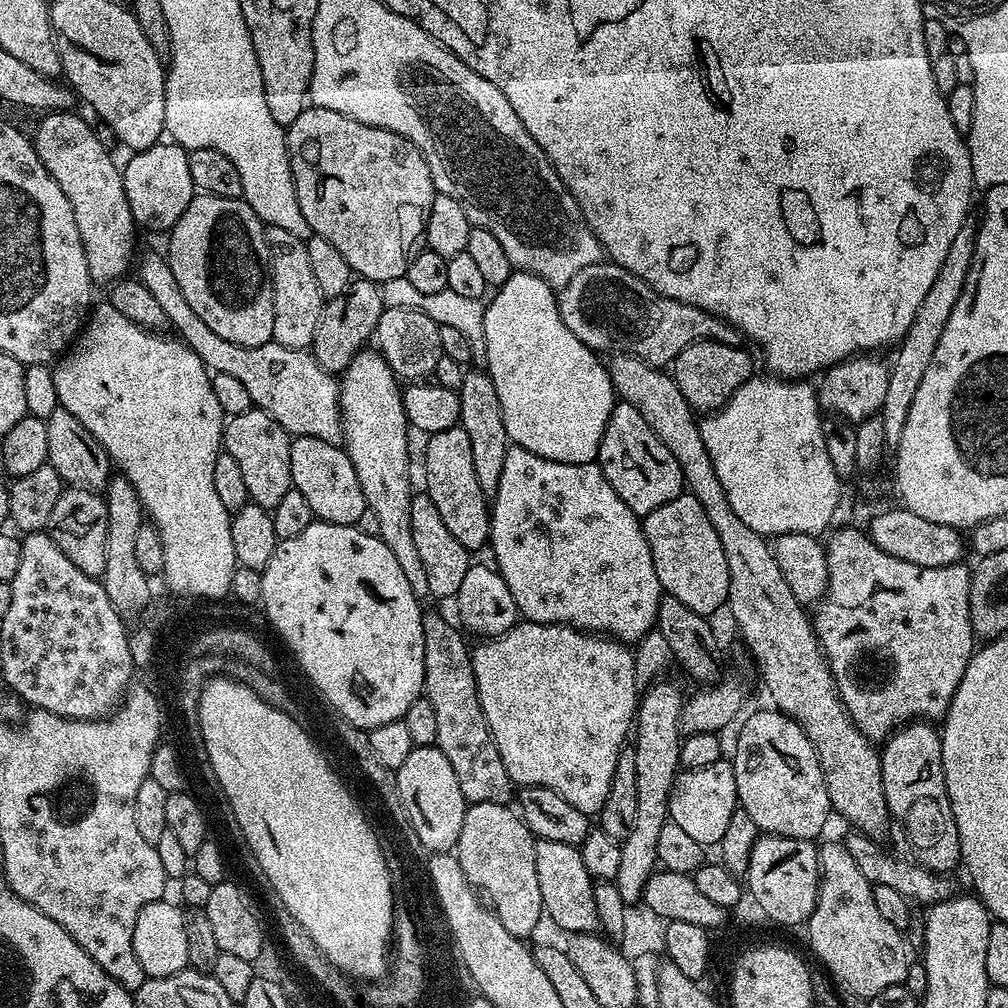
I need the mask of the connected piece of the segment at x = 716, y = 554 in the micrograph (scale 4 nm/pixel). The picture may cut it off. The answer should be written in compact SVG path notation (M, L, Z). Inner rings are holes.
M682 494L658 506L658 510L643 517L642 523L661 589L706 617L723 609L728 603L730 570L726 566L722 542L718 542L718 533L710 526L702 502L691 494Z

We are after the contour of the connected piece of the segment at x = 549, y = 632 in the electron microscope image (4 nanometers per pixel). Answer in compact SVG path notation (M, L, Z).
M517 622L512 625L509 632L503 632L500 636L491 637L487 643L480 642L480 645L471 649L472 669L474 670L474 682L478 686L478 702L482 706L482 714L486 718L486 722L490 726L490 734L494 738L494 746L498 750L498 754L502 754L502 766L506 766L506 774L511 778L513 785L529 788L530 786L546 786L546 790L554 790L554 794L562 794L562 798L566 798L566 802L570 802L570 806L578 806L578 810L582 810L590 818L595 817L606 802L606 794L610 794L610 782L614 778L614 766L618 766L618 758L620 757L621 748L625 747L627 738L634 728L636 719L636 709L638 707L638 683L635 674L635 658L633 649L627 643L621 642L613 637L597 634L579 628L572 628L569 624L534 624L531 622Z

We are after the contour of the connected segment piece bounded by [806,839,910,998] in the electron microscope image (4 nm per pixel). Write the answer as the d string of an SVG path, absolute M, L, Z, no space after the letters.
M839 839L821 843L820 889L814 910L806 922L808 944L824 963L824 968L840 983L843 990L852 990L865 998L882 994L895 984L904 984L910 963L905 933L899 932L878 910L872 885L858 870L850 850Z

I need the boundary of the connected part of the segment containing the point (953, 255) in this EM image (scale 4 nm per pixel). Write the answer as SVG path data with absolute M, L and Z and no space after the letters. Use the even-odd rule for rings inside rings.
M969 218L964 221L962 230L958 230L954 242L950 242L950 250L946 253L946 262L942 262L942 270L938 270L938 278L934 278L926 298L922 298L918 306L918 314L914 314L910 330L906 330L900 343L895 345L896 357L888 364L886 399L882 401L878 413L889 446L900 443L902 430L906 427L906 414L910 414L910 406L914 403L914 394L918 391L918 385L922 383L927 368L930 367L934 350L938 350L938 338L942 338L942 330L946 330L946 322L950 322L950 313L954 311L958 298L962 298L962 290L966 286L966 278L970 274L976 249L977 227L975 219Z

